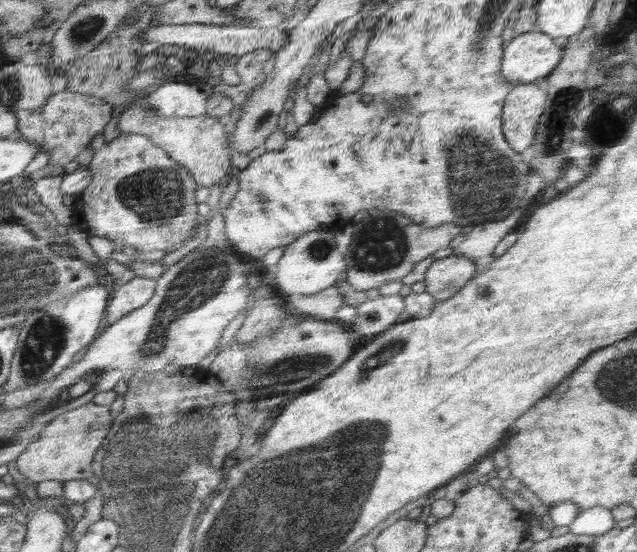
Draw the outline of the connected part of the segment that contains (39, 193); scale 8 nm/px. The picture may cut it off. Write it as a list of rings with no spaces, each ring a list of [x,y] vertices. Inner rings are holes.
[[[48,176],[36,181],[31,186],[38,203],[45,205],[48,210],[54,213],[60,223],[68,226],[68,224],[73,224],[71,215],[73,209],[63,204],[63,194],[59,190],[62,180],[63,178],[60,178],[60,176]]]

